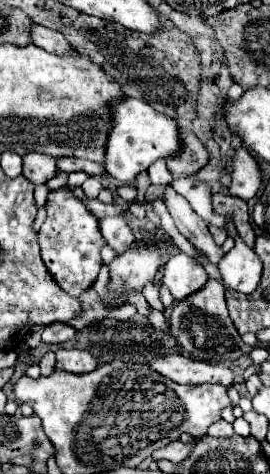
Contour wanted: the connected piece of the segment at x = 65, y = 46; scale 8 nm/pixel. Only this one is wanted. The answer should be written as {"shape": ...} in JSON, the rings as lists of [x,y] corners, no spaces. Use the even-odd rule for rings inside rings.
{"shape":[[[33,23],[29,27],[29,35],[31,35],[31,43],[33,45],[37,45],[37,47],[49,51],[49,53],[65,53],[65,51],[73,49],[71,43],[63,35],[59,35],[53,29],[47,29],[43,25],[35,25]]]}

